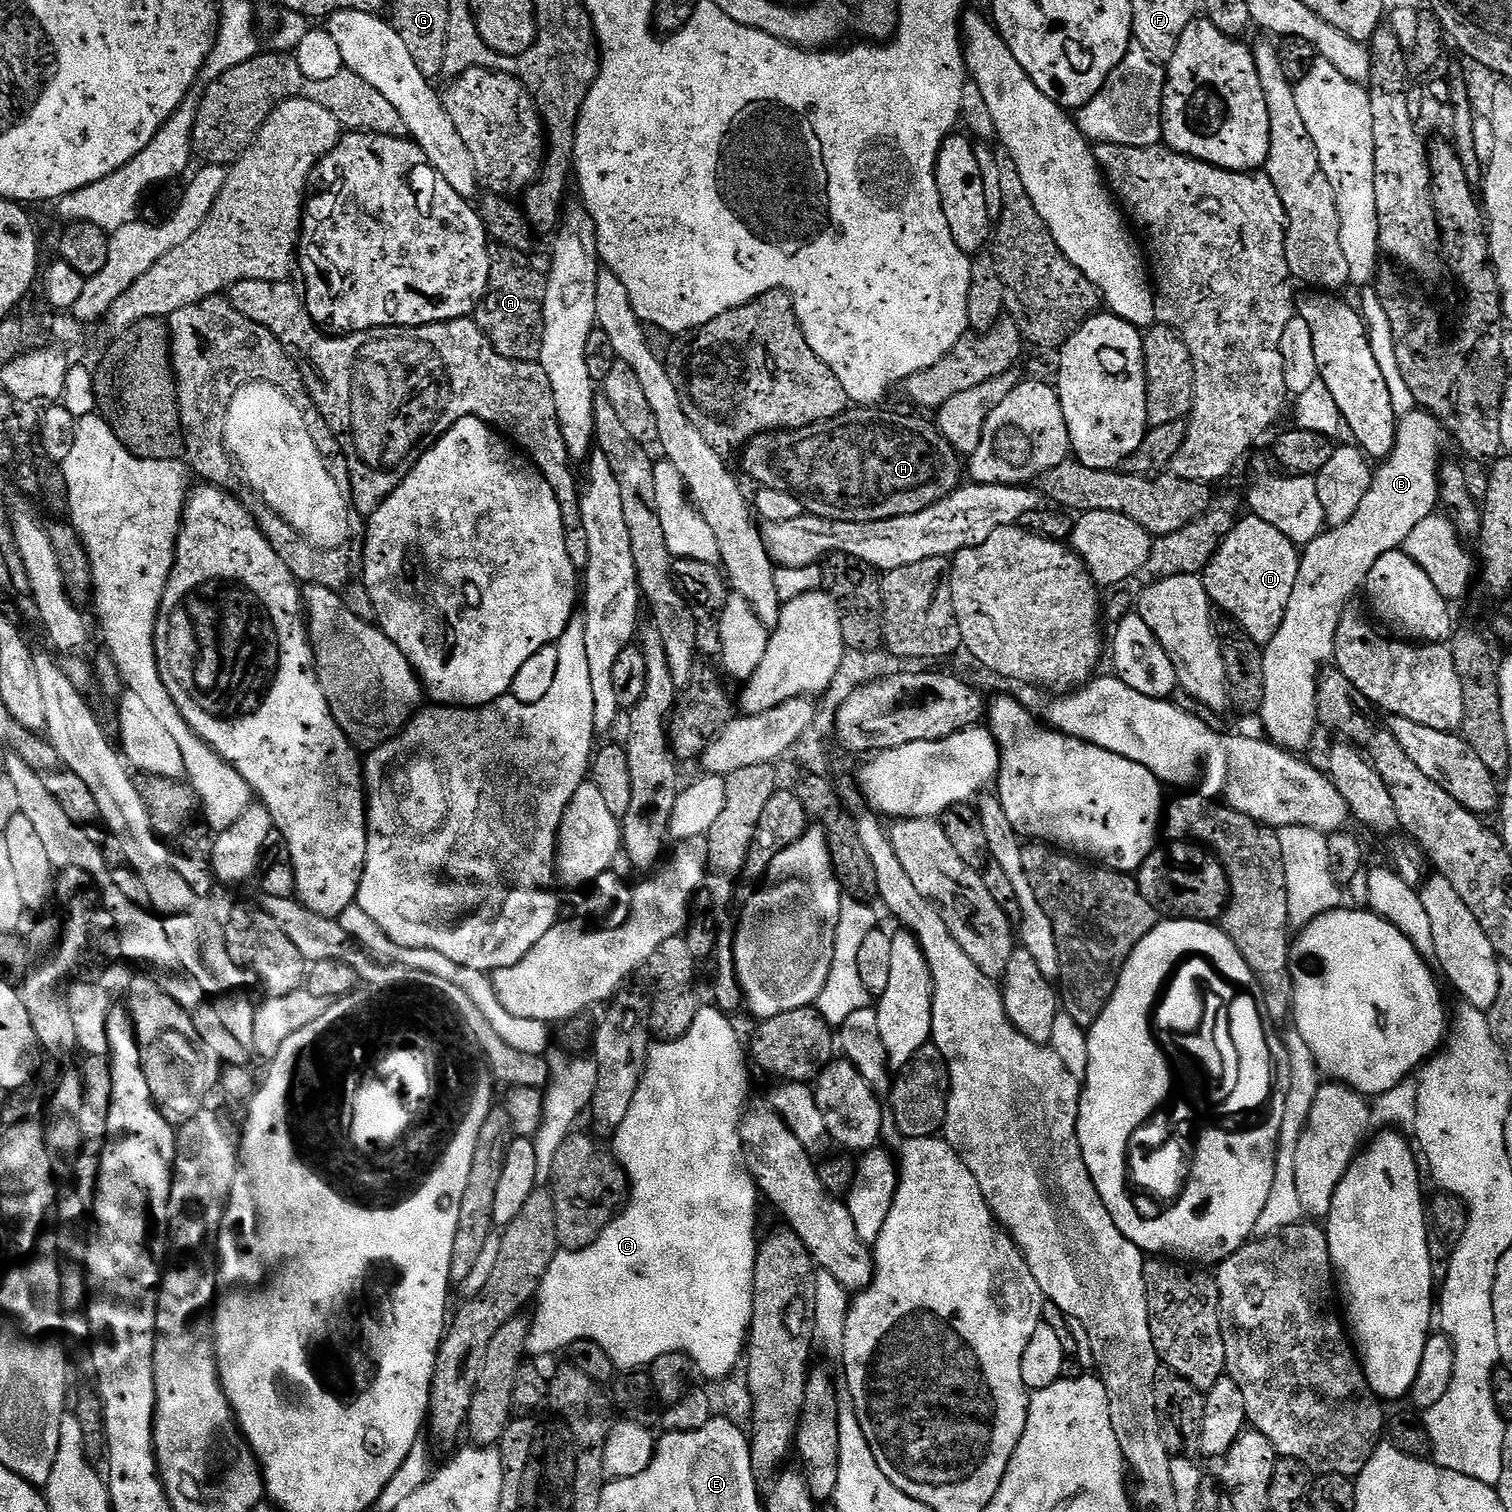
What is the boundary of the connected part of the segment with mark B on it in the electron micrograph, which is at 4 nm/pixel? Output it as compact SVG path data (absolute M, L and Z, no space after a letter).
M1413 410L1399 417L1396 425L1396 446L1391 456L1387 457L1375 469L1372 481L1370 482L1370 490L1366 490L1366 498L1362 498L1362 502L1358 506L1358 510L1354 510L1354 518L1350 518L1350 522L1342 522L1342 526L1337 528L1329 527L1320 533L1318 538L1314 538L1309 544L1303 545L1302 555L1300 558L1300 569L1298 570L1298 578L1294 578L1294 591L1290 594L1290 606L1286 606L1286 618L1282 622L1282 626L1278 626L1278 634L1274 634L1274 638L1270 638L1270 642L1263 645L1264 661L1262 662L1262 678L1264 679L1264 693L1262 694L1262 706L1258 713L1258 719L1264 723L1267 739L1276 747L1285 749L1293 754L1300 754L1304 747L1312 740L1312 735L1318 729L1318 717L1316 714L1316 685L1320 679L1322 669L1336 655L1336 637L1342 631L1342 623L1340 619L1344 616L1344 607L1348 604L1348 599L1357 591L1363 589L1364 583L1368 580L1370 570L1374 566L1374 562L1378 562L1378 558L1382 558L1382 554L1394 552L1403 549L1406 538L1410 538L1414 526L1418 526L1418 522L1422 522L1422 518L1433 515L1437 511L1438 501L1440 498L1440 481L1438 479L1438 465L1441 463L1440 457L1440 432L1442 433L1442 425L1439 420L1430 412L1423 410Z

